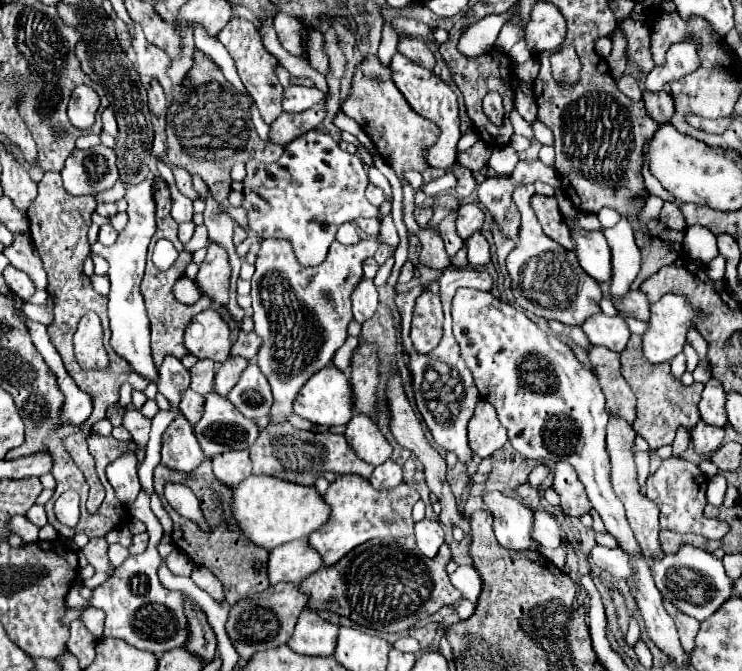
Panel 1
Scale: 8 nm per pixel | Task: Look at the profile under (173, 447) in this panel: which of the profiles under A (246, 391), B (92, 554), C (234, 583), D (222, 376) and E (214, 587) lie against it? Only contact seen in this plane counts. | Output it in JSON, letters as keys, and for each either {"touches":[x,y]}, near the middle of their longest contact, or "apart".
{"A":"apart","B":"apart","C":{"touches":[182,472]},"D":"apart","E":"apart"}

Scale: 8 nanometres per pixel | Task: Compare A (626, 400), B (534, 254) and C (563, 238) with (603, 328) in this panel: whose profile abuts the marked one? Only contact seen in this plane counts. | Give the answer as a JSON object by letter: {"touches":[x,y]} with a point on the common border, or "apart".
{"A":{"touches":[608,348]},"B":{"touches":[590,317]},"C":"apart"}

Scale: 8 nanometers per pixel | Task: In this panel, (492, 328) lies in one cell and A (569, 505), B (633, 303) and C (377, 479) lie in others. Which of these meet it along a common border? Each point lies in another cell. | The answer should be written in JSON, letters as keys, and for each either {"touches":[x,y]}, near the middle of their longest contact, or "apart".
{"A":{"touches":[578,479]},"B":"apart","C":"apart"}

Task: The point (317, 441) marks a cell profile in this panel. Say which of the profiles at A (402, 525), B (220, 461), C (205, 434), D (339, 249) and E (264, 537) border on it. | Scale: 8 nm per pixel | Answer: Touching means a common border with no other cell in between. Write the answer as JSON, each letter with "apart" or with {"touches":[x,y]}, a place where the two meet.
{"A":{"touches":[353,473]},"B":{"touches":[251,461]},"C":{"touches":[255,439]},"D":{"touches":[278,423]},"E":{"touches":[283,479]}}

